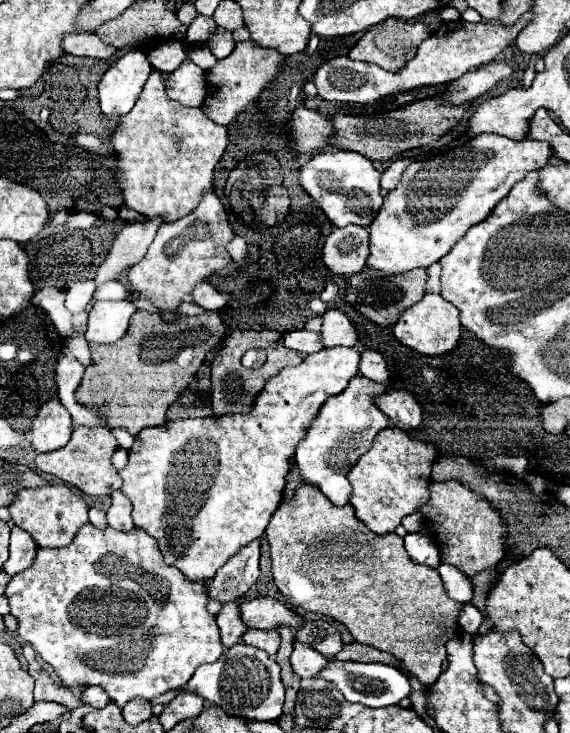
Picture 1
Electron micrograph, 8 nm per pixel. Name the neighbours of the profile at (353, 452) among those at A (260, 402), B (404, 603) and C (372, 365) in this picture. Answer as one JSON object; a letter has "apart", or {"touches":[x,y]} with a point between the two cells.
{"A":{"touches":[320,412]},"B":{"touches":[325,495]},"C":{"touches":[373,380]}}

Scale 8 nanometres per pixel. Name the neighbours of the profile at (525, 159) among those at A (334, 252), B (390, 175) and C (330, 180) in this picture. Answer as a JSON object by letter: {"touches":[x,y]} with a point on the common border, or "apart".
{"A":{"touches":[368,245]},"B":{"touches":[400,178]},"C":{"touches":[377,211]}}

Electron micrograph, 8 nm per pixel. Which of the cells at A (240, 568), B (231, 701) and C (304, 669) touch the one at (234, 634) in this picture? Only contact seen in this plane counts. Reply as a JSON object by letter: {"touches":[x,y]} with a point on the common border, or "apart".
{"A":{"touches":[232,600]},"B":{"touches":[233,645]},"C":"apart"}

